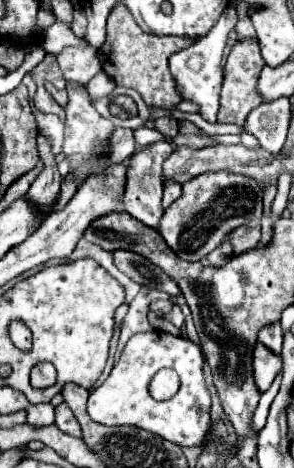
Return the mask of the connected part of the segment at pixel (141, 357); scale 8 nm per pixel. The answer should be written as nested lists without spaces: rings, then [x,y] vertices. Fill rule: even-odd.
[[[164,331],[136,333],[126,343],[126,347],[124,347],[118,363],[110,371],[108,379],[90,393],[88,415],[96,423],[102,423],[102,425],[134,425],[134,427],[146,429],[150,433],[160,435],[166,441],[182,445],[182,447],[204,445],[208,431],[210,431],[210,395],[208,395],[204,375],[202,375],[202,361],[204,361],[204,357],[202,357],[202,351],[198,349],[198,345],[192,343],[190,339],[184,339],[182,335],[172,335],[172,333],[164,333]],[[160,369],[176,369],[176,373],[180,377],[180,389],[168,401],[154,401],[152,395],[148,393],[148,385]]]

